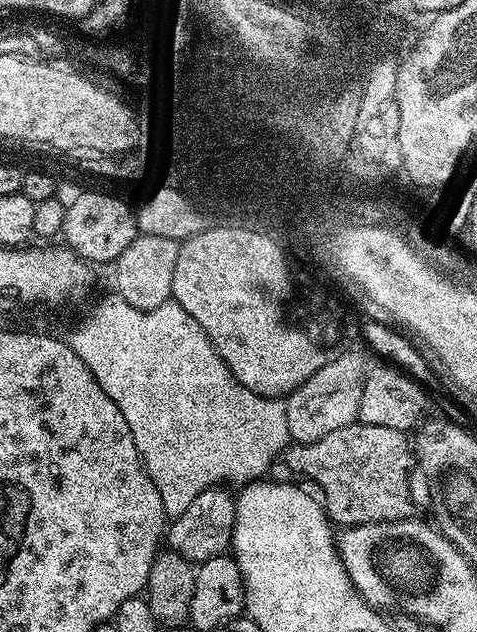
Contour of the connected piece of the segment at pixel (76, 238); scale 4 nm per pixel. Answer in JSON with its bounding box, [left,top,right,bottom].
[61,190,138,263]

